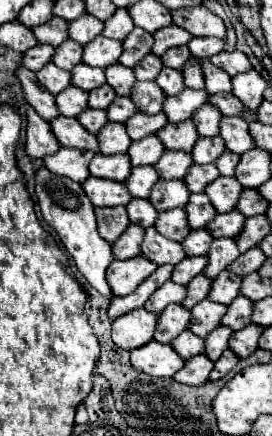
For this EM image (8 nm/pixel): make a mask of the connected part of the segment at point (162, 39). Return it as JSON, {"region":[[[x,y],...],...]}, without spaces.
{"region":[[[166,26],[158,32],[152,34],[154,36],[154,46],[152,46],[152,54],[160,56],[164,50],[172,48],[172,46],[180,46],[180,44],[188,44],[192,40],[192,36],[176,26]]]}

